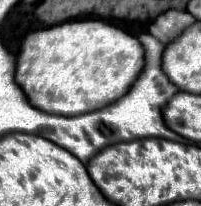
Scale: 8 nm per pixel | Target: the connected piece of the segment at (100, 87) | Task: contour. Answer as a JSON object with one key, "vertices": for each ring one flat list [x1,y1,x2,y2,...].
{"vertices":[[98,19,72,21,48,29,30,31,22,39,16,59,16,83,20,85,32,107,46,113,80,115,106,107,108,103,114,103,116,97,120,99,120,95,124,95,124,91,128,91,128,87,136,81,140,67,144,67,144,51,136,37]]}

